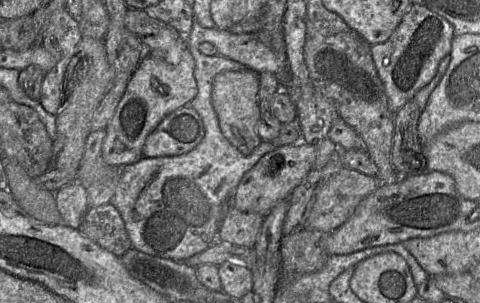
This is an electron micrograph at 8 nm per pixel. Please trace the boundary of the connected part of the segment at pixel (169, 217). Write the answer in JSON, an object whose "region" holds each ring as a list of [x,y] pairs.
{"region":[[[189,48],[189,51],[194,60],[194,78],[197,85],[197,94],[189,106],[196,110],[203,121],[205,135],[202,141],[191,151],[179,156],[142,157],[139,161],[124,166],[120,170],[116,190],[110,202],[119,212],[134,249],[177,262],[186,261],[218,240],[220,225],[228,211],[228,201],[233,197],[243,175],[264,155],[277,148],[272,142],[263,141],[250,155],[243,156],[221,132],[211,100],[213,80],[221,72],[237,71],[248,67],[221,55],[205,55],[198,48]]]}

